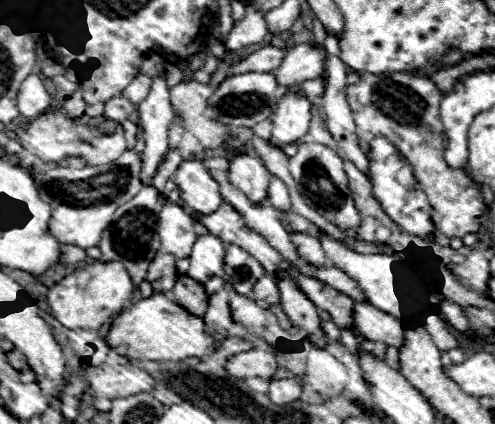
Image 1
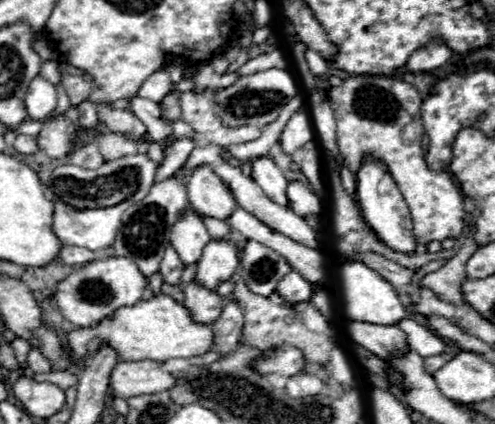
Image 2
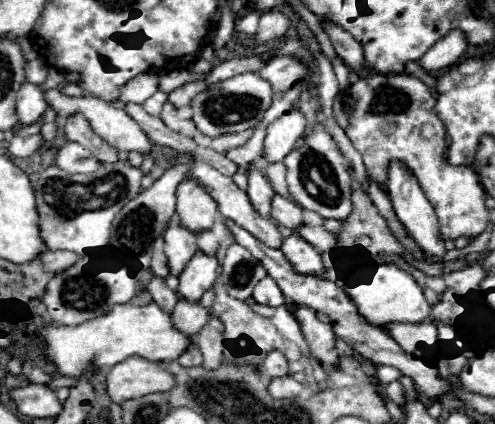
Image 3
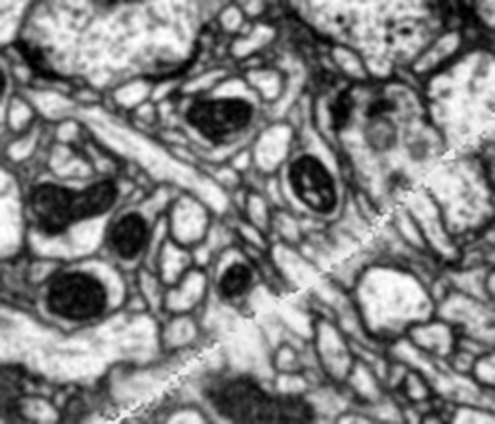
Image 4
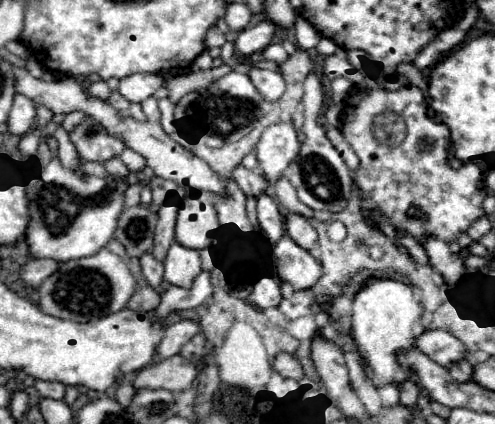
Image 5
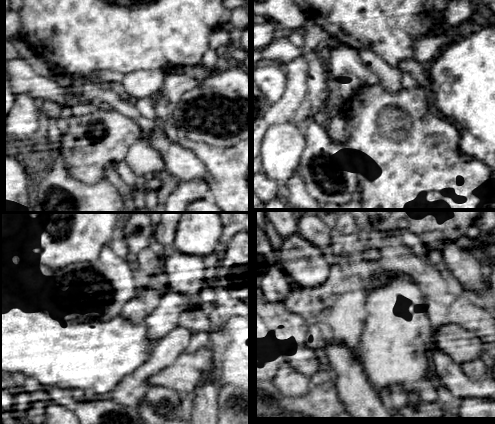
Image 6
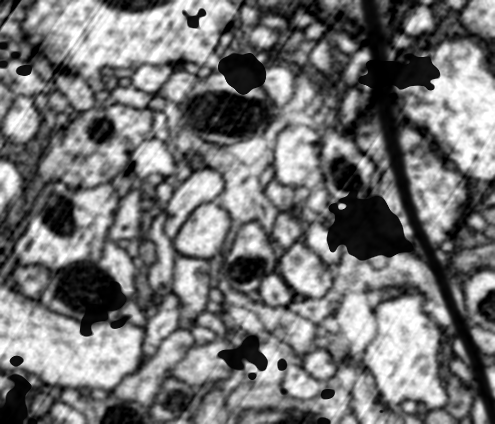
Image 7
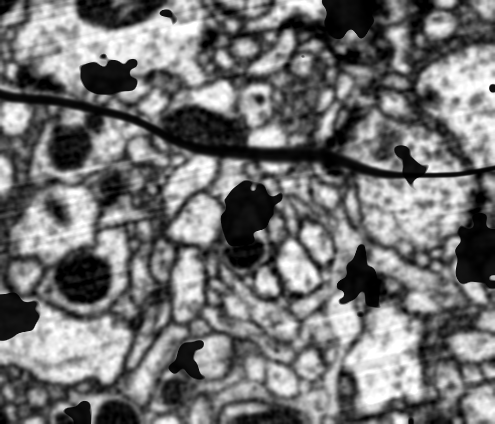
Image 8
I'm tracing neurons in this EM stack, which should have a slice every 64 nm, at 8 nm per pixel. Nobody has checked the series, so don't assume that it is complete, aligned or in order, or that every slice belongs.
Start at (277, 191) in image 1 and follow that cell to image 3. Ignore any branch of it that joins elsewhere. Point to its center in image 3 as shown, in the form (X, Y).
(287, 213)

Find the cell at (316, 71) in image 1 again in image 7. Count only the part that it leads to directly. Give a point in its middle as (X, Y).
(277, 80)

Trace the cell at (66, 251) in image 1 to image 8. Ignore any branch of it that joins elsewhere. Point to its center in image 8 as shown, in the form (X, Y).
(24, 275)

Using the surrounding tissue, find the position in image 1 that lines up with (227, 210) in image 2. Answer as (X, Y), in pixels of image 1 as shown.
(213, 212)

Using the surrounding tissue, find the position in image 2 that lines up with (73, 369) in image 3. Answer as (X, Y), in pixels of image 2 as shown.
(85, 367)

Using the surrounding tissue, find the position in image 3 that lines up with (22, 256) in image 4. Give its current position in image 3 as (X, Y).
(29, 251)

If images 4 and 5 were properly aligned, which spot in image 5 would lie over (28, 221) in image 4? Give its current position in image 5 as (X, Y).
(35, 216)

